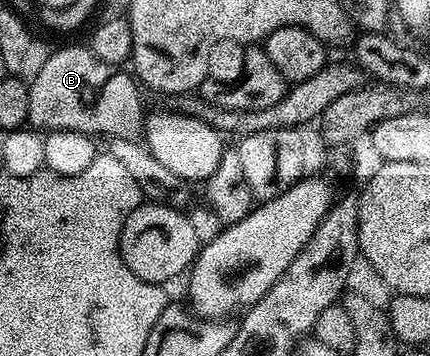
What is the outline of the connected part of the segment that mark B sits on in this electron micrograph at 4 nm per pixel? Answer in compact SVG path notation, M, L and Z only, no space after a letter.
M71 45L68 49L59 49L39 70L35 78L29 81L29 115L27 125L36 131L77 131L88 135L98 135L103 139L113 137L140 136L145 120L145 108L139 93L135 90L137 81L126 68L116 67L97 59L90 48L79 45Z

